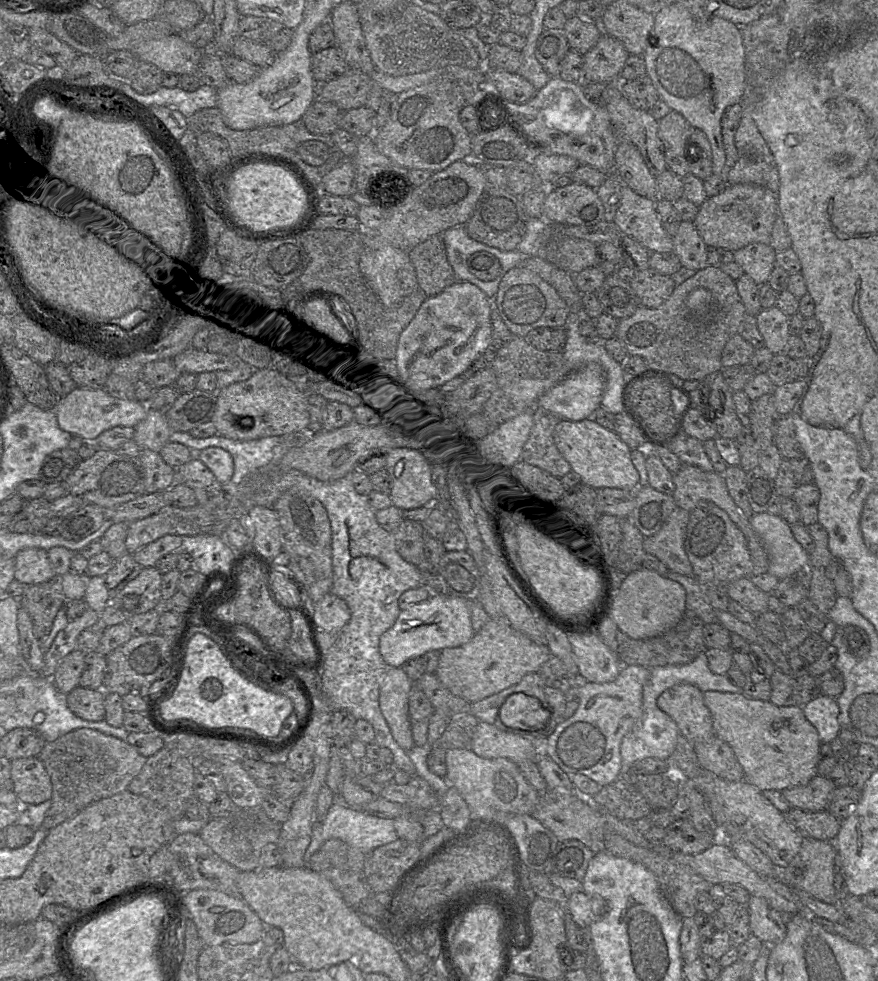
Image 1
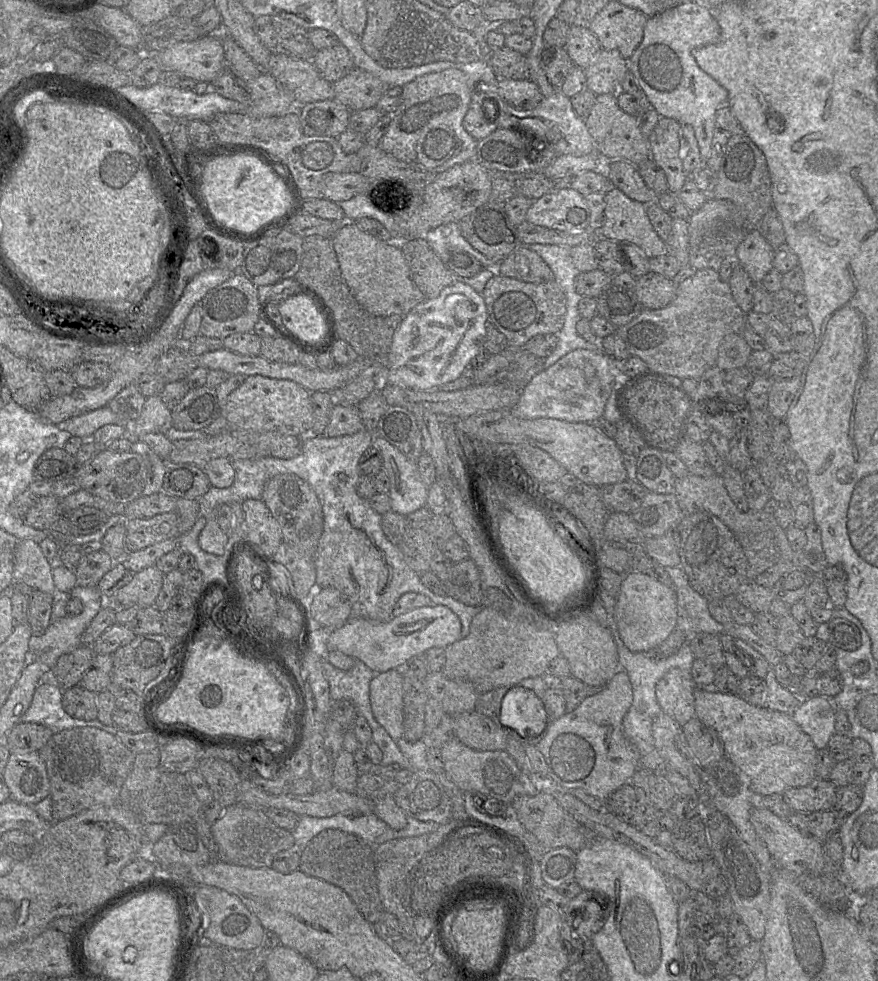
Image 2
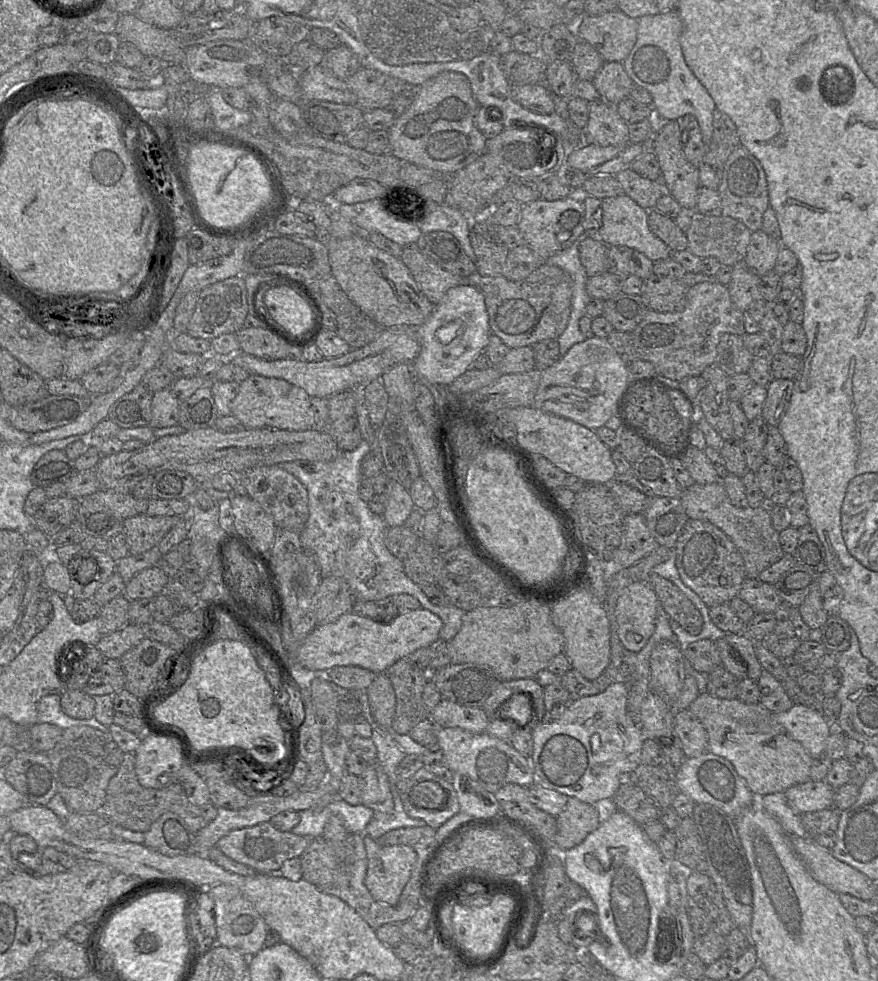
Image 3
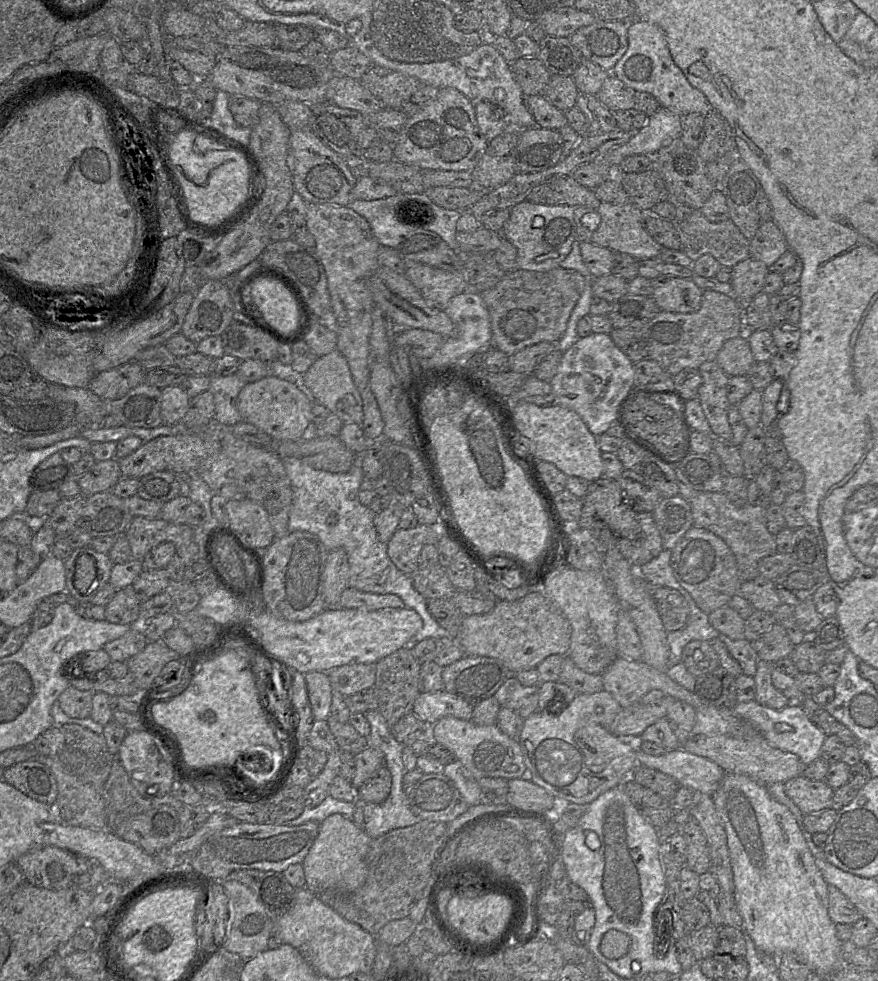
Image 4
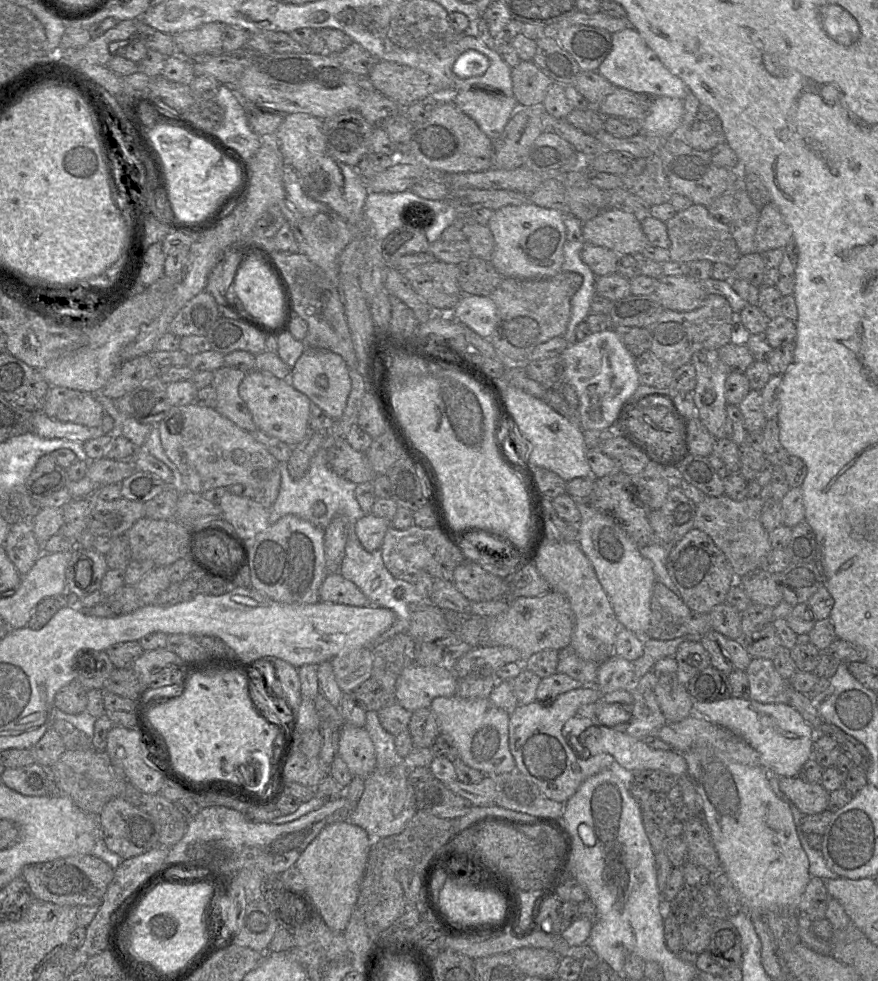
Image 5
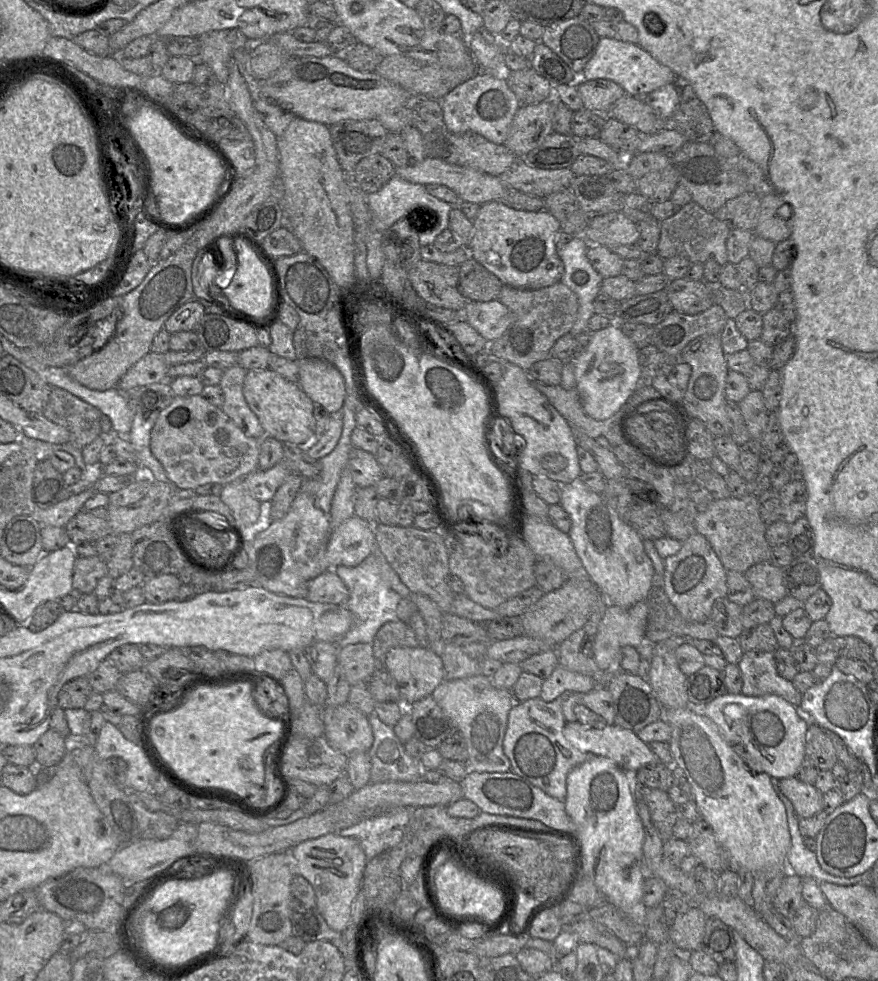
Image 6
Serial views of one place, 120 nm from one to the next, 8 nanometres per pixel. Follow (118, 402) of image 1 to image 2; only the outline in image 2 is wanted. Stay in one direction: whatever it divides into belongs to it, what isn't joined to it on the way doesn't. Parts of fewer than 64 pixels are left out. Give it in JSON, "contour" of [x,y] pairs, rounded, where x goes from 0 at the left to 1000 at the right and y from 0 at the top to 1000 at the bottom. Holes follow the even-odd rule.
{"contour":[[[122,413],[79,426],[66,432],[66,435],[79,440],[82,444],[103,449],[110,437],[129,431],[136,431],[134,424]]]}

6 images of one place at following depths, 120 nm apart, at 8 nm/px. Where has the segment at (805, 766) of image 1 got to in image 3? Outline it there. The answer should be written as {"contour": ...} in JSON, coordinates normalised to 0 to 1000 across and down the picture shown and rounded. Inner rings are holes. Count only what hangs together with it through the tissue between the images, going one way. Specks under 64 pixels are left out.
{"contour":[[[803,704],[784,723],[805,746],[805,767],[833,777],[861,812],[893,807],[923,795],[926,773],[910,756],[899,750],[882,728],[868,719],[850,718],[842,712],[821,713]]]}

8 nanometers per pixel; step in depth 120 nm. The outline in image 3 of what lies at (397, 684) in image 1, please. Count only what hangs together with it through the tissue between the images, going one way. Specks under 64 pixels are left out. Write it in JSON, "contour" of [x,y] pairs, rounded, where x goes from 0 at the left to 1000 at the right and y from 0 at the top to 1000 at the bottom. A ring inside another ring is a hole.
{"contour":[[[438,686],[428,687],[427,692],[418,701],[418,708],[426,733],[445,745],[451,712],[446,696]]]}

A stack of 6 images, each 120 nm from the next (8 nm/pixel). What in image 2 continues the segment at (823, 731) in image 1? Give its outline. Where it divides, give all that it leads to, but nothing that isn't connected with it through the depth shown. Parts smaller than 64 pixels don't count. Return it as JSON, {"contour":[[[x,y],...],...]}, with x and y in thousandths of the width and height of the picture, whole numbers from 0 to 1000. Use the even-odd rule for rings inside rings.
{"contour":[[[929,709],[913,712],[901,729],[903,734],[923,750],[932,765],[943,760],[951,745],[951,725],[948,712]]]}

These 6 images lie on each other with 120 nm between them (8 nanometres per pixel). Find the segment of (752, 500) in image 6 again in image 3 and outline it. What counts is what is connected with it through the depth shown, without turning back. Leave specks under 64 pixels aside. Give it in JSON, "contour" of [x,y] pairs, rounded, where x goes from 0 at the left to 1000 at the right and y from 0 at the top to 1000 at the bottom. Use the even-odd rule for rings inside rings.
{"contour":[[[821,489],[805,494],[790,492],[776,499],[774,509],[785,529],[806,531],[829,546],[845,567],[851,590],[862,590],[868,582],[894,566],[877,523],[868,517],[836,516]]]}

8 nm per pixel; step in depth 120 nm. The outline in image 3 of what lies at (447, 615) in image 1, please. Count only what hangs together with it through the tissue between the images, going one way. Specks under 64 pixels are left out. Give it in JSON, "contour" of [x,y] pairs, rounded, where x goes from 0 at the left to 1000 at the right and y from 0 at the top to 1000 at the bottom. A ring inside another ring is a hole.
{"contour":[[[481,619],[458,623],[443,634],[434,634],[399,623],[383,633],[361,637],[345,652],[338,664],[338,675],[353,687],[368,687],[383,679],[409,679],[427,687],[437,686],[457,671],[464,671],[469,665],[481,660],[489,660],[500,650],[505,634],[500,628]]]}

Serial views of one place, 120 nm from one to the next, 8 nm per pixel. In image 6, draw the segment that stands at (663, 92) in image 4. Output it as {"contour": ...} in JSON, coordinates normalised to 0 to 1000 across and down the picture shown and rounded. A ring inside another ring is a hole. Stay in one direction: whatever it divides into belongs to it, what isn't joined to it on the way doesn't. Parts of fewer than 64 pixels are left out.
{"contour":[[[685,38],[678,54],[667,64],[661,78],[667,82],[694,81],[706,87],[713,96],[732,100],[759,86],[768,85],[770,75],[727,45]]]}

